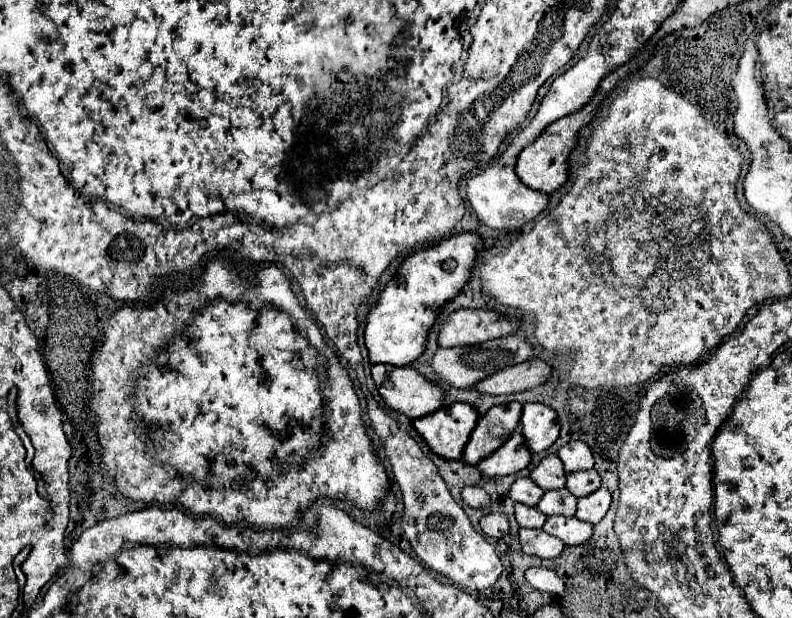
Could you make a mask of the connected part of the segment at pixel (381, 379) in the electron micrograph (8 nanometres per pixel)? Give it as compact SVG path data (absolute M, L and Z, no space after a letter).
M373 365L371 377L383 401L409 419L429 415L443 403L443 391L411 367Z

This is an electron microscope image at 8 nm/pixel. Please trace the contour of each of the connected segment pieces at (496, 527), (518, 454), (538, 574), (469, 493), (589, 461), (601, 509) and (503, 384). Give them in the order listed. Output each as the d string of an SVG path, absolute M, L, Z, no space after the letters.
M489 513L481 519L481 529L487 537L505 537L509 533L509 523L507 523L507 517L503 513Z
M515 431L497 451L485 457L477 465L477 469L487 477L501 477L525 469L529 461L531 461L531 453L525 445L525 439L521 437L519 431Z
M531 567L525 571L525 579L531 583L531 587L535 587L537 591L547 591L553 593L557 597L563 595L565 585L563 581L551 571L551 569L543 569L543 567Z
M465 487L461 491L461 499L465 505L473 509L487 509L489 507L489 497L481 487Z
M569 441L567 445L563 445L557 451L557 455L563 461L567 473L593 469L593 453L591 453L591 449L587 449L587 445L583 441Z
M599 487L595 493L581 497L577 501L575 517L595 525L605 517L605 513L609 511L609 505L611 505L611 493L607 491L607 487Z
M529 359L525 363L519 363L489 375L487 379L479 381L473 389L487 395L509 395L509 393L517 393L517 391L525 391L541 385L543 381L549 379L549 373L551 373L551 367L545 361Z

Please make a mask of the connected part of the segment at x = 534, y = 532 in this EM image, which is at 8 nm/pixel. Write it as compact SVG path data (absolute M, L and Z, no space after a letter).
M521 529L519 531L523 553L535 555L541 559L555 559L563 551L563 541L547 535L543 529Z

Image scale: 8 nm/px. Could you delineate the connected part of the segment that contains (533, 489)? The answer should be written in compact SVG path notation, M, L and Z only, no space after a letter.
M523 477L523 479L517 479L513 485L511 485L511 499L515 503L523 503L523 505L531 505L535 507L539 503L539 499L543 497L543 489L539 489L529 477Z

